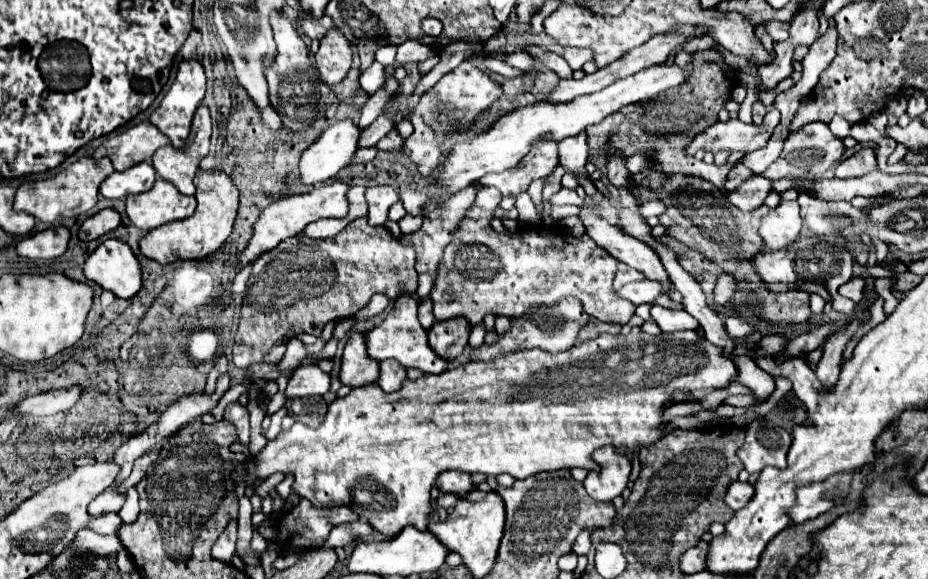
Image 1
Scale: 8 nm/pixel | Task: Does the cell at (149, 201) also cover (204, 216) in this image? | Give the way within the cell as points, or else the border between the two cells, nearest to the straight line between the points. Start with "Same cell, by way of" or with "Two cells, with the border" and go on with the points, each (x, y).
Two cells, with the border (145, 233), (158, 228), (158, 226), (189, 218), (196, 211), (197, 200), (195, 195)

